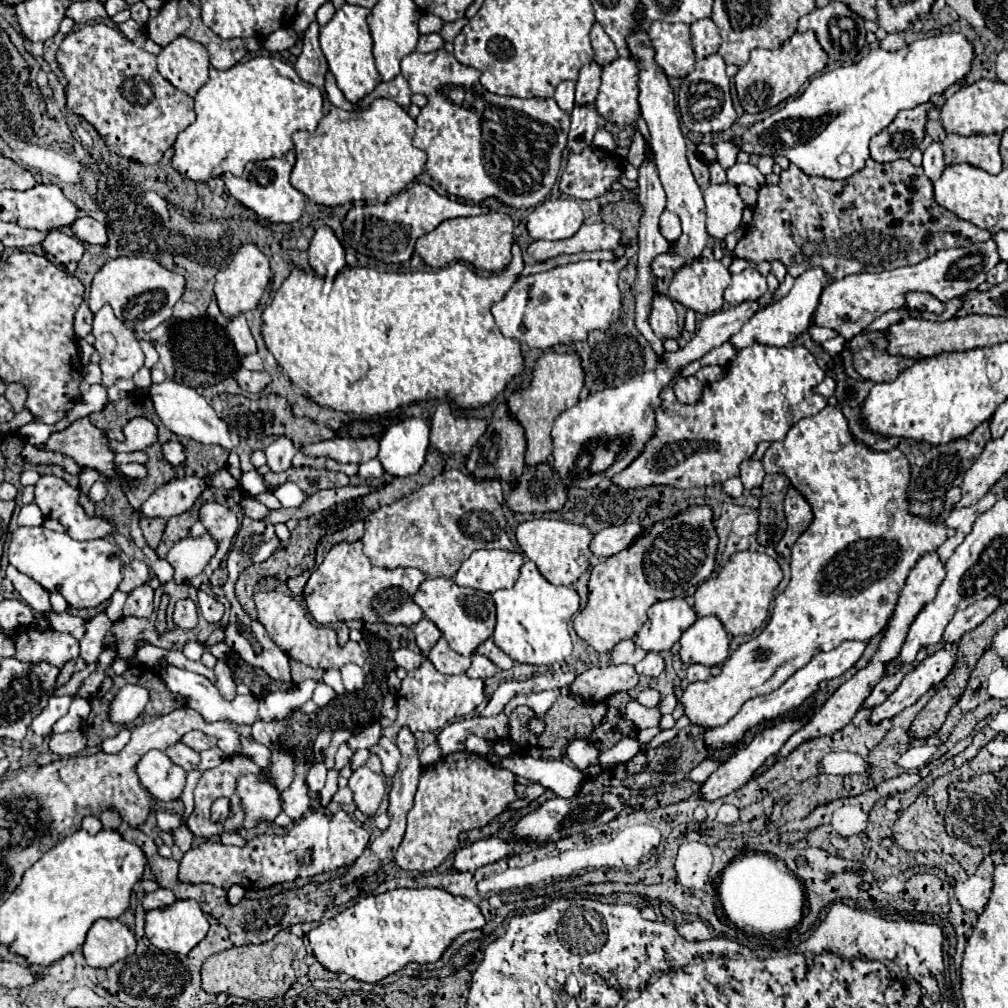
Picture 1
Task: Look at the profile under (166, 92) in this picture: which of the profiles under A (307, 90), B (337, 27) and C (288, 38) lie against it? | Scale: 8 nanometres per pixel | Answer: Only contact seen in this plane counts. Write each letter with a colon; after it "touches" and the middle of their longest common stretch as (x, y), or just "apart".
A: touches (186, 126)
B: apart
C: apart

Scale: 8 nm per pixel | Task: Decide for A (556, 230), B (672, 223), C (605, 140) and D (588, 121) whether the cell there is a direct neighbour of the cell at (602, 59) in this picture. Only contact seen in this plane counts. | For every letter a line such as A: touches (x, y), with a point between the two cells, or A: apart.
A: apart
B: apart
C: apart
D: apart

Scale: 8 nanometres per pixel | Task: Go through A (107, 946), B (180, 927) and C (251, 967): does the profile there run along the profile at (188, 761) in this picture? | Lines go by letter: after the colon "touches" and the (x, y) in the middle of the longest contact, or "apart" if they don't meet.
A: apart
B: apart
C: apart

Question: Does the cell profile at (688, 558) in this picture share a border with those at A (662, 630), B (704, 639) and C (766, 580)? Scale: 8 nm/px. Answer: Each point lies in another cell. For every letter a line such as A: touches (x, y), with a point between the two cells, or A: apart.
A: touches (649, 608)
B: apart
C: touches (707, 579)

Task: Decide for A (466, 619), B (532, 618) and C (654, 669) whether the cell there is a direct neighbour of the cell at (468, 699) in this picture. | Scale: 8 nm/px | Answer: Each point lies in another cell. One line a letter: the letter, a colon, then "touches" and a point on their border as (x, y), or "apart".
A: apart
B: apart
C: apart

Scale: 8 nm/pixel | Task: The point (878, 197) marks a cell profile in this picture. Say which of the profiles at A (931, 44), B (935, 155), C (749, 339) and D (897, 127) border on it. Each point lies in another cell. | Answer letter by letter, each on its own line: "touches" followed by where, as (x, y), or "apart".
A: touches (827, 178)
B: touches (926, 174)
C: touches (816, 267)
D: touches (889, 161)

